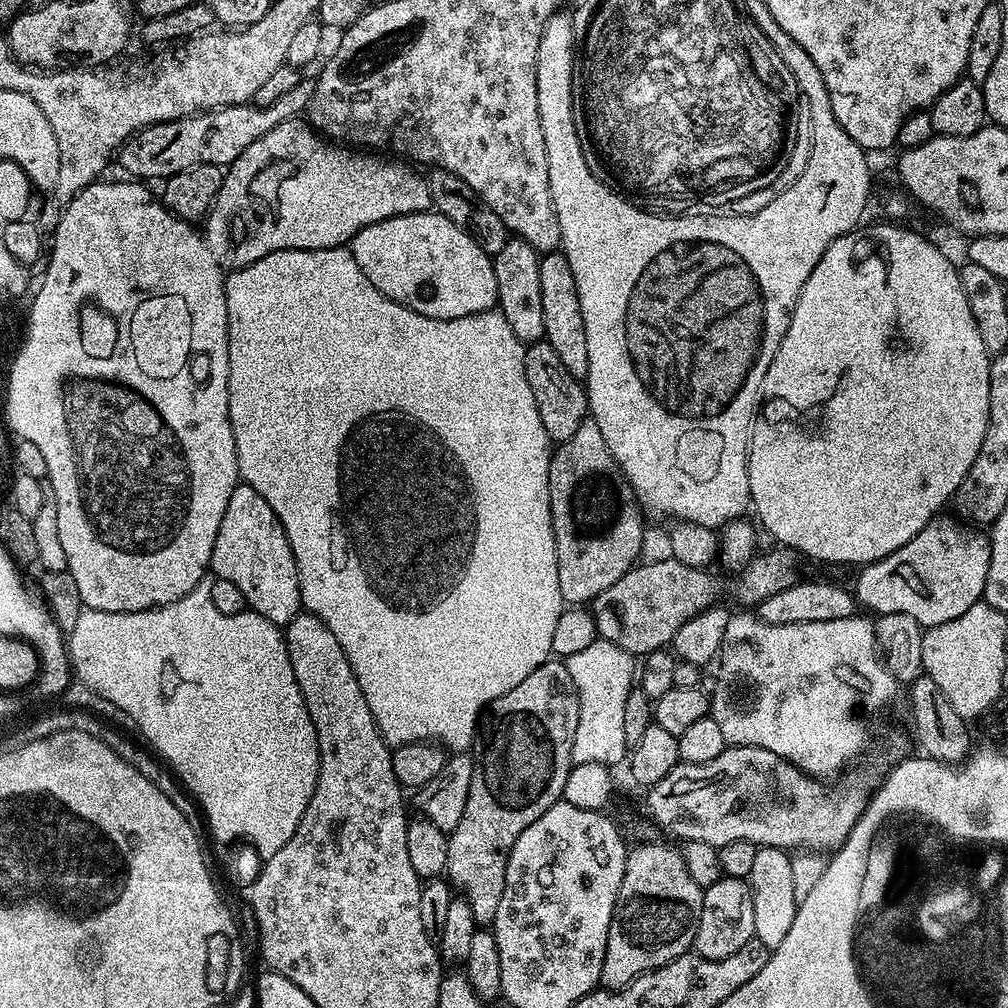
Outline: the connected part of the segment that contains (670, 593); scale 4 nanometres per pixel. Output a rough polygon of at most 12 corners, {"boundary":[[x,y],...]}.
{"boundary":[[633,566],[592,601],[599,637],[635,656],[713,607],[707,569]]}

